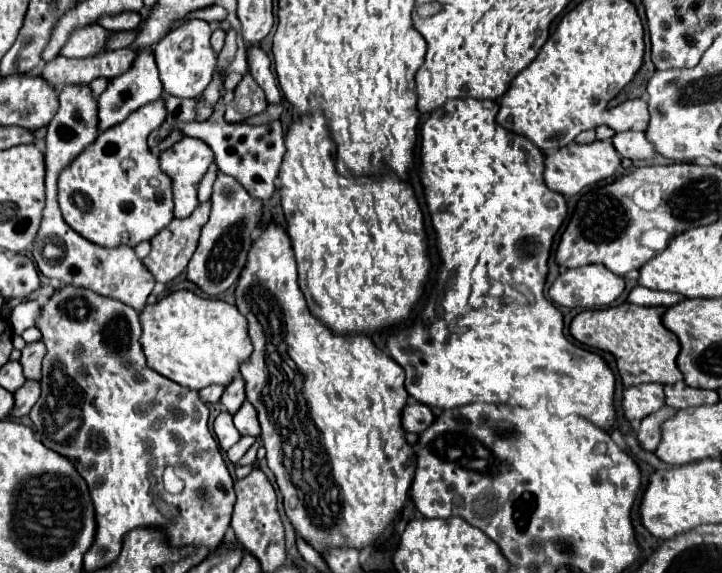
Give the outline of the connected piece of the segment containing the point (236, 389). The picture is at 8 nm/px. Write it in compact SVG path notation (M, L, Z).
M236 376L234 382L230 386L226 386L226 390L224 390L222 398L220 398L220 404L224 406L226 412L236 414L244 400L246 400L246 396L244 396L244 380L240 376Z

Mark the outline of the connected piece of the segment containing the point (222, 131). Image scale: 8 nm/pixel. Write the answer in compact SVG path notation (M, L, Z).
M278 120L264 124L264 126L226 124L226 122L218 122L218 124L188 122L188 124L178 124L174 128L180 128L186 136L196 136L196 138L204 140L214 150L218 170L238 178L238 182L242 182L242 186L250 194L254 194L262 200L268 200L274 194L274 190L276 190L274 182L278 178L280 164L282 164L282 158L286 154L284 130L282 130L282 124Z

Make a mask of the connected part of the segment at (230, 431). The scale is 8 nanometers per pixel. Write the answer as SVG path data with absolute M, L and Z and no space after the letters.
M220 412L214 420L214 432L218 436L218 442L224 450L228 450L230 446L234 446L238 440L240 440L240 432L236 430L234 422L232 422L232 416L226 414L226 412Z

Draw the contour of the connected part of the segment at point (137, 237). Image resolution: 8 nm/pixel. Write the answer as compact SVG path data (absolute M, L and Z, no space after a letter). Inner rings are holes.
M150 102L138 108L124 122L102 132L96 142L60 174L58 202L72 230L98 246L114 248L126 244L134 248L144 240L152 240L174 218L170 178L160 170L156 156L146 144L150 132L162 126L164 120L164 102ZM150 178L156 178L160 184L152 186L148 182Z

